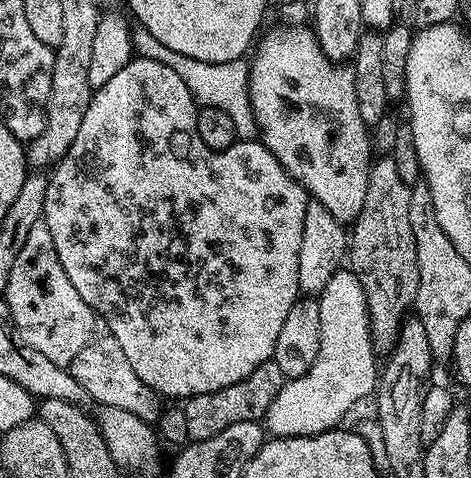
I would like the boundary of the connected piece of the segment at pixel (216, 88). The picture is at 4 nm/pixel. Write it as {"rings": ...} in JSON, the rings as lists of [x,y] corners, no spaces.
{"rings":[[[143,28],[133,29],[132,44],[139,57],[158,60],[162,64],[174,68],[174,72],[178,72],[178,76],[182,76],[182,84],[186,84],[186,88],[190,88],[193,98],[200,106],[222,108],[222,112],[229,114],[230,120],[234,120],[237,139],[252,140],[257,137],[256,117],[252,111],[248,91],[250,66],[244,58],[222,64],[194,60],[190,56],[182,56],[182,52],[174,52],[170,48],[166,48],[166,44],[162,44],[162,40],[154,40],[154,36],[150,36],[150,32]]]}

